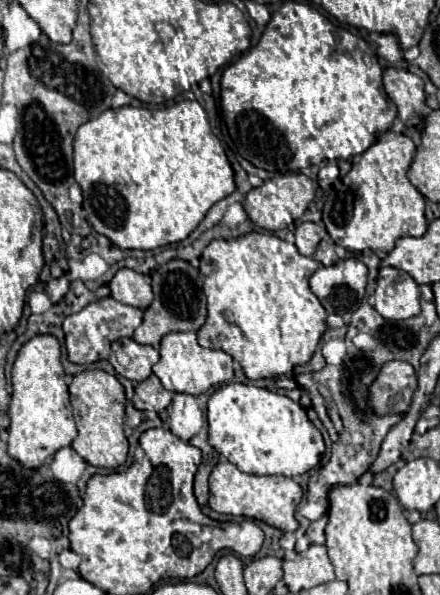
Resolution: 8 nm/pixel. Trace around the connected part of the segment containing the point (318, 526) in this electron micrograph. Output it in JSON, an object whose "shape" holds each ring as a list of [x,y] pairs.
{"shape":[[[322,516],[320,520],[314,520],[314,522],[310,524],[310,528],[306,530],[306,536],[310,538],[310,542],[314,542],[314,544],[322,544],[322,542],[326,540],[326,538],[324,538],[326,522],[328,522],[328,518],[326,518],[326,516]]]}

